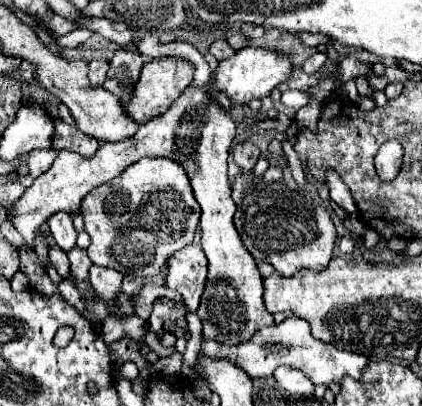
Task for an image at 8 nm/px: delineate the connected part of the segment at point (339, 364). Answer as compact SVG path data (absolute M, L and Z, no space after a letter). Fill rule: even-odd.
M289 316L281 324L259 330L249 340L245 340L245 342L241 342L237 346L225 346L225 344L219 344L215 340L203 338L201 352L211 360L229 360L229 362L233 362L235 366L245 370L251 378L271 376L277 366L289 364L293 368L303 370L313 380L315 386L319 386L319 384L329 386L331 382L341 384L343 374L349 374L353 378L361 378L361 370L365 368L365 364L369 364L367 356L345 352L345 350L335 348L333 344L325 344L321 340L315 340L311 336L311 332L309 332L309 324L299 316Z

